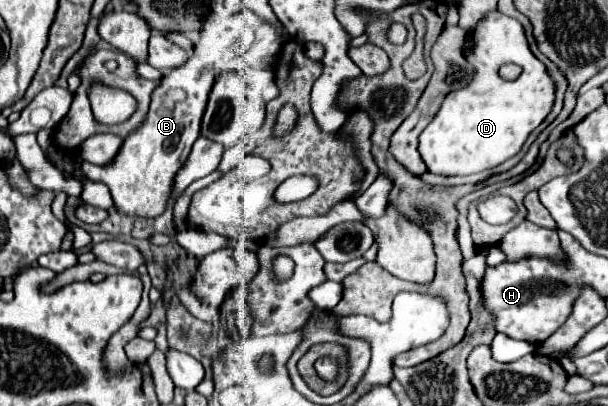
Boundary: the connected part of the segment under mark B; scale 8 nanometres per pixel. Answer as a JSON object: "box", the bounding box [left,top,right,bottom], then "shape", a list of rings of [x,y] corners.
{"box":[82,23,244,217],"shape":[[[208,23],[198,33],[198,41],[194,43],[192,55],[188,61],[172,71],[166,71],[156,89],[152,91],[150,109],[140,129],[134,129],[122,143],[120,153],[108,165],[92,165],[82,163],[82,173],[92,181],[102,181],[108,185],[116,209],[126,215],[136,217],[158,217],[166,201],[172,193],[172,181],[176,171],[184,165],[192,143],[200,135],[200,121],[208,103],[208,95],[216,77],[228,71],[240,71],[244,61],[240,57],[232,57],[228,53],[220,53],[222,41],[232,41],[236,37],[234,29],[226,23]]]}

